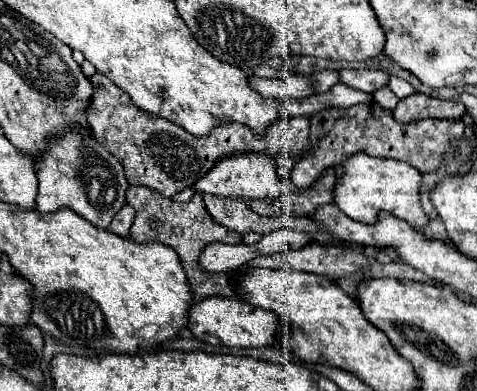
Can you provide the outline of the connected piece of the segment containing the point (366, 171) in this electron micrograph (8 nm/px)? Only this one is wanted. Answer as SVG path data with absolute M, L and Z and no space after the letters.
M358 152L358 154L346 158L342 164L336 164L334 176L336 176L334 204L338 204L338 208L346 216L350 216L358 222L374 224L376 214L380 210L384 210L384 212L390 212L396 218L408 222L416 230L426 226L428 216L422 212L420 196L418 196L420 172L414 166L404 164L402 160L376 158L376 156L368 156L366 152Z

